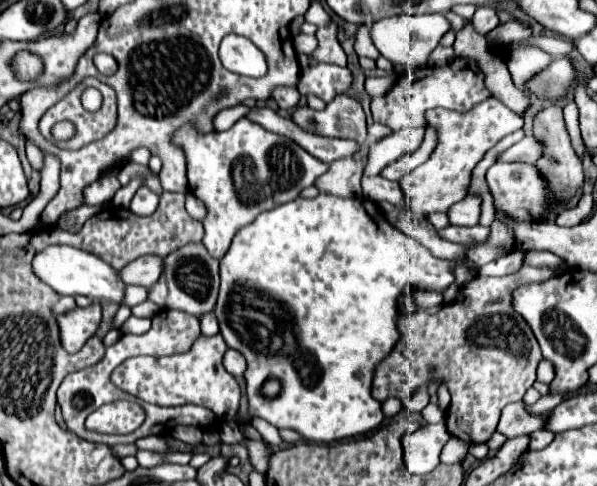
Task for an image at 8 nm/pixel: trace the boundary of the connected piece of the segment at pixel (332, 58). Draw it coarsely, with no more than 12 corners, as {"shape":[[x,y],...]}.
{"shape":[[337,26],[317,30],[319,46],[313,62],[345,66],[347,58],[337,40]]}

